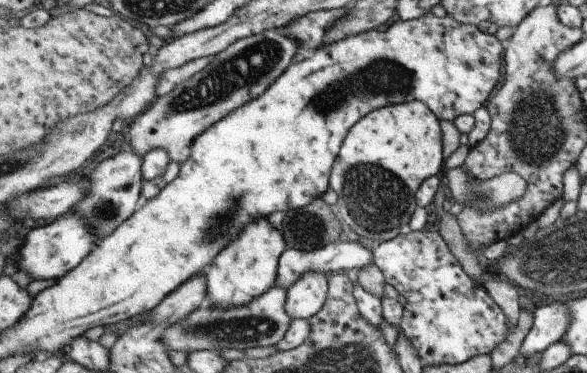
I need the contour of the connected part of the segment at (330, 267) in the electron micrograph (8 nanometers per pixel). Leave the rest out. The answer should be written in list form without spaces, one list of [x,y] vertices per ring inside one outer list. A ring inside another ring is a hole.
[[[360,241],[334,242],[325,248],[314,251],[302,251],[288,247],[280,261],[278,261],[278,287],[290,289],[306,272],[322,272],[332,275],[338,272],[350,271],[350,269],[362,269],[370,263],[374,263],[374,246],[368,248]]]

